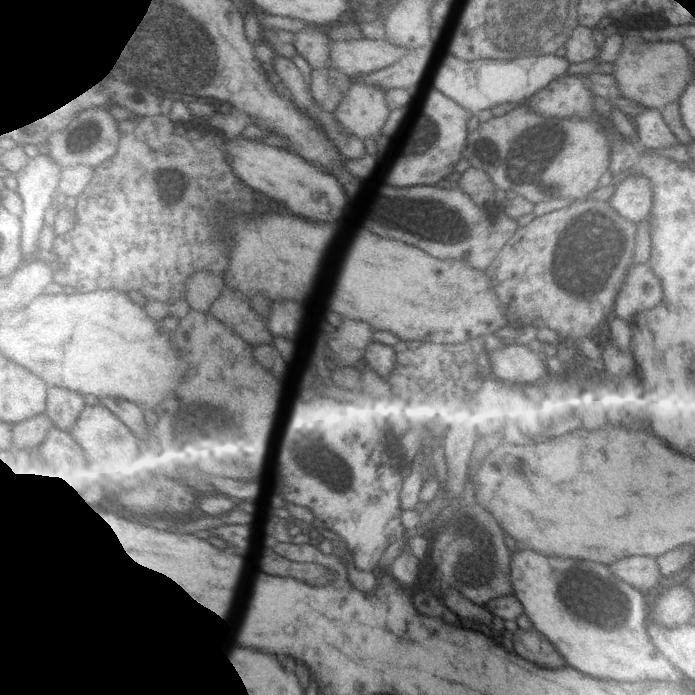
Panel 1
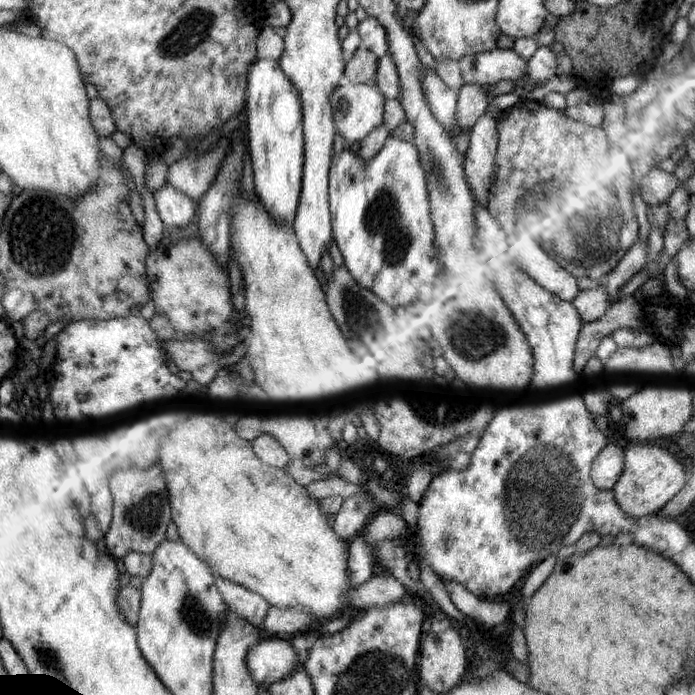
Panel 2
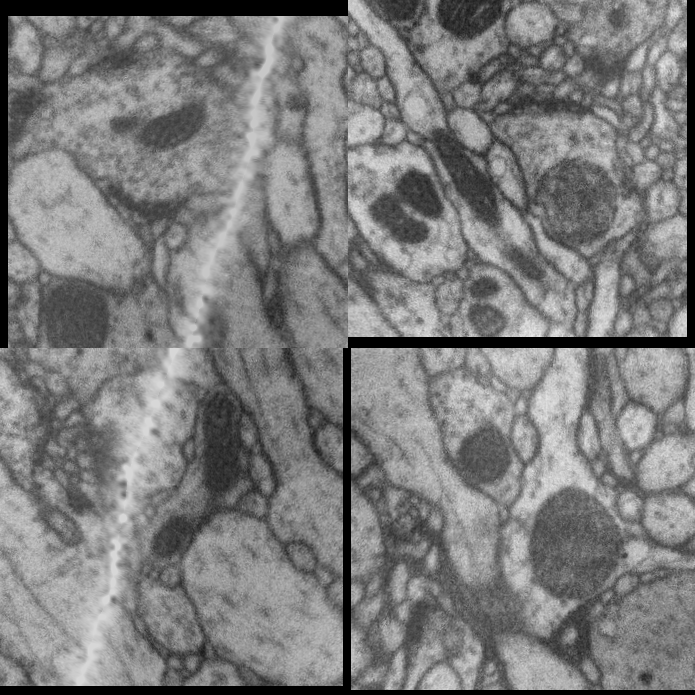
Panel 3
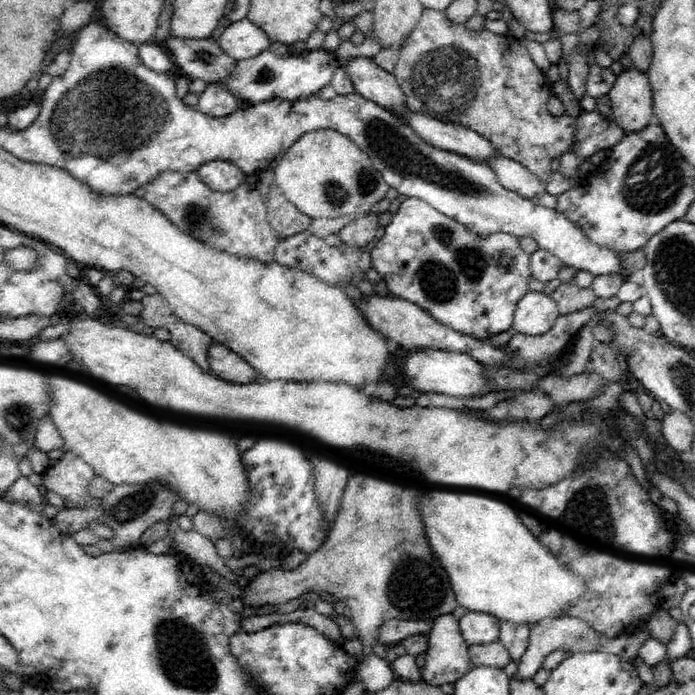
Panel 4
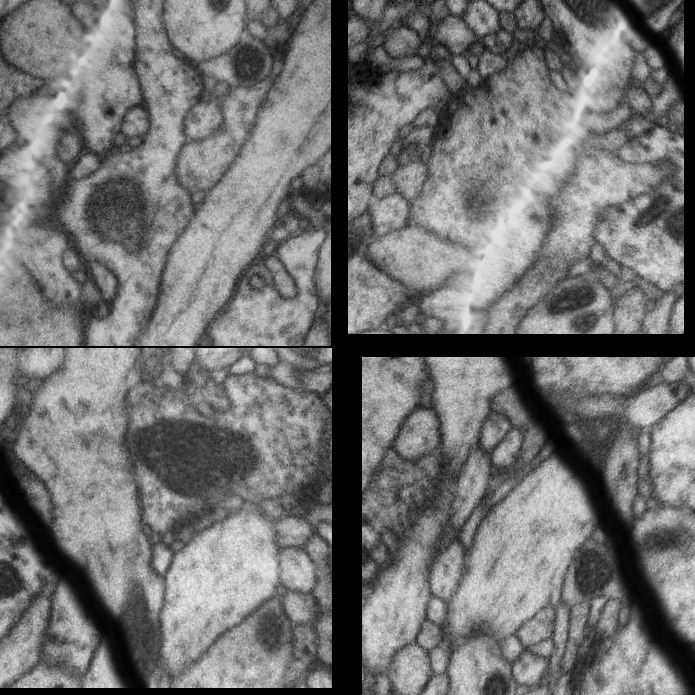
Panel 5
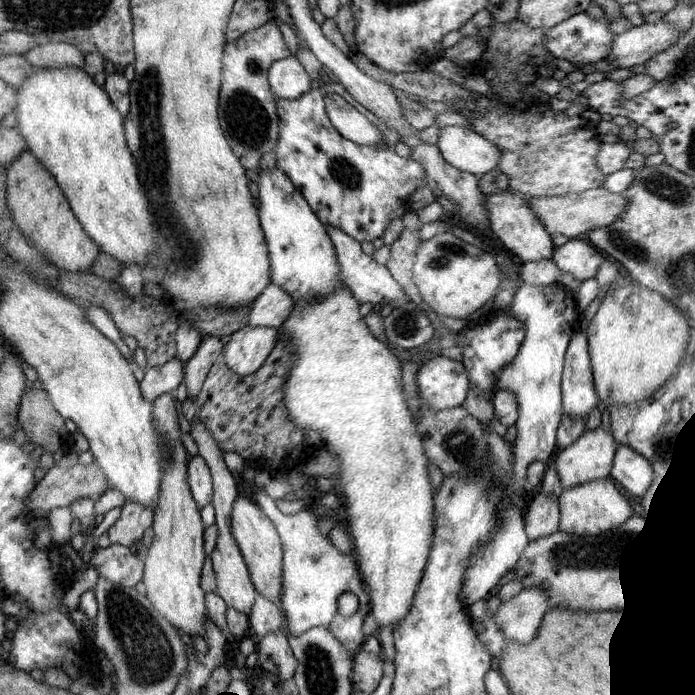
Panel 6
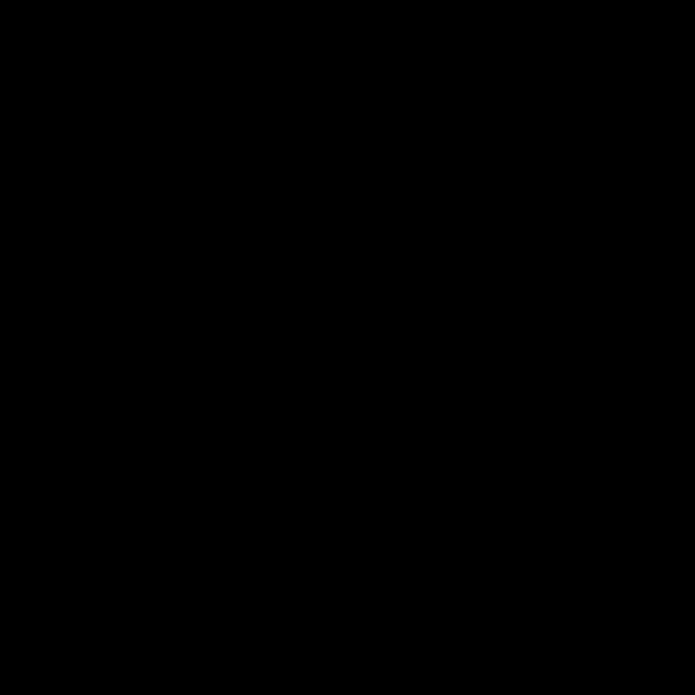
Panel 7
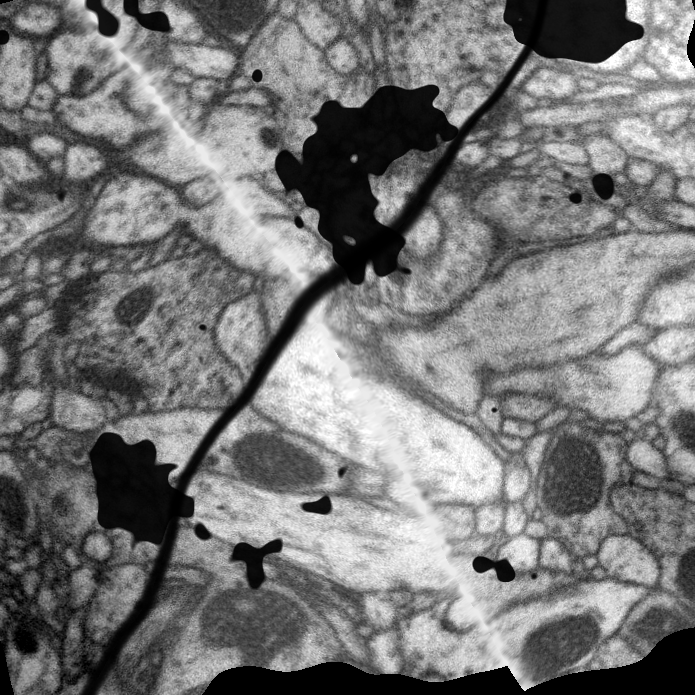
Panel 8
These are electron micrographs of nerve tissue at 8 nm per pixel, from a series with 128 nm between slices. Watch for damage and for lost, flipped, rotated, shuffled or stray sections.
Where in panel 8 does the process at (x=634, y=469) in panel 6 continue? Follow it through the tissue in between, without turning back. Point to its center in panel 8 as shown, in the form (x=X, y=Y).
(x=39, y=19)

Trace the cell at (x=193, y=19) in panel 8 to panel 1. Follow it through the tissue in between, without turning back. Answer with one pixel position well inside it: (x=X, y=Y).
(x=483, y=84)

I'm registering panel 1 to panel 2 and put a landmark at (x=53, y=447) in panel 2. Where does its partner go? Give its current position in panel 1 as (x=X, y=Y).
(x=382, y=564)

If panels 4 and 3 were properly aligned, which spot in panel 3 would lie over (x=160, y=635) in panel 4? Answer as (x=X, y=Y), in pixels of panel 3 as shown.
(x=28, y=544)

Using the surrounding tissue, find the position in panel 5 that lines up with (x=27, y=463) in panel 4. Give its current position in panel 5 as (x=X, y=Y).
(x=533, y=679)

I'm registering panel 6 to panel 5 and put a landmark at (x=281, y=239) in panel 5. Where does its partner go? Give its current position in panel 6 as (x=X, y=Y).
(x=312, y=508)

